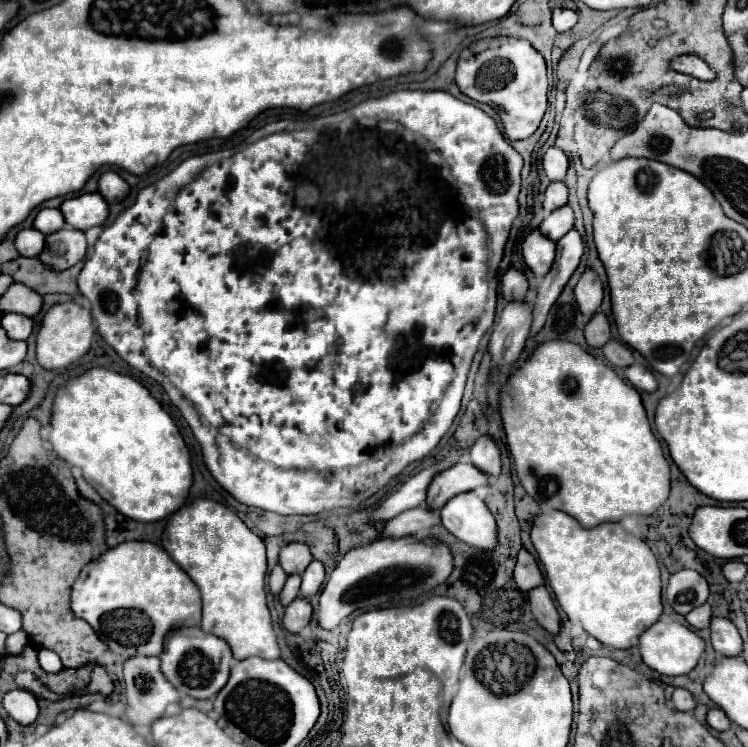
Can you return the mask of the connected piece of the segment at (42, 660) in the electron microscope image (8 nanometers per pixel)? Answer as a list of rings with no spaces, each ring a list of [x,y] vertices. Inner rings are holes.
[[[40,649],[38,651],[38,663],[40,663],[40,667],[46,673],[58,673],[58,671],[62,671],[60,657],[54,651],[50,651],[50,649]]]

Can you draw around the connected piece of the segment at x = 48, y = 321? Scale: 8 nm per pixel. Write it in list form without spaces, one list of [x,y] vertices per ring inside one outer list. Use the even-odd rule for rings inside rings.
[[[72,301],[52,305],[46,311],[46,315],[42,317],[42,325],[40,325],[40,331],[36,335],[38,363],[44,369],[68,367],[70,363],[78,361],[90,349],[94,331],[96,331],[96,327],[94,327],[94,321],[92,321],[92,315],[90,315],[88,307],[82,307],[82,305],[72,303]]]

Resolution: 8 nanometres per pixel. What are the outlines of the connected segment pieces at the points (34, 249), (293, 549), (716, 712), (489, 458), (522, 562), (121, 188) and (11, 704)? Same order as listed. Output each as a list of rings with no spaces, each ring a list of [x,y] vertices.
[[[22,229],[18,231],[14,245],[22,257],[38,257],[44,249],[44,235],[36,229]]]
[[[290,543],[290,545],[284,545],[280,551],[280,565],[288,575],[294,575],[294,573],[302,575],[312,559],[314,557],[304,543]]]
[[[710,709],[706,721],[708,721],[708,727],[712,727],[716,731],[728,731],[730,725],[732,725],[722,709]]]
[[[484,435],[474,443],[470,451],[470,463],[476,465],[476,469],[484,471],[490,479],[496,479],[500,475],[500,451],[490,435]]]
[[[522,549],[518,555],[518,563],[514,569],[514,581],[522,593],[528,593],[530,587],[544,585],[544,577],[542,577],[534,557],[526,549]]]
[[[104,171],[98,181],[98,193],[108,201],[108,203],[120,203],[128,197],[128,183],[114,171]]]
[[[14,689],[14,691],[8,691],[2,699],[2,705],[6,709],[6,713],[18,721],[20,725],[30,725],[36,721],[38,717],[38,703],[36,703],[36,697],[32,693],[24,693],[20,689]]]

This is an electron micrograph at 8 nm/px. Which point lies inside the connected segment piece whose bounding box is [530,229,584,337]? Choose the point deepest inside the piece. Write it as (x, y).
(569, 249)

